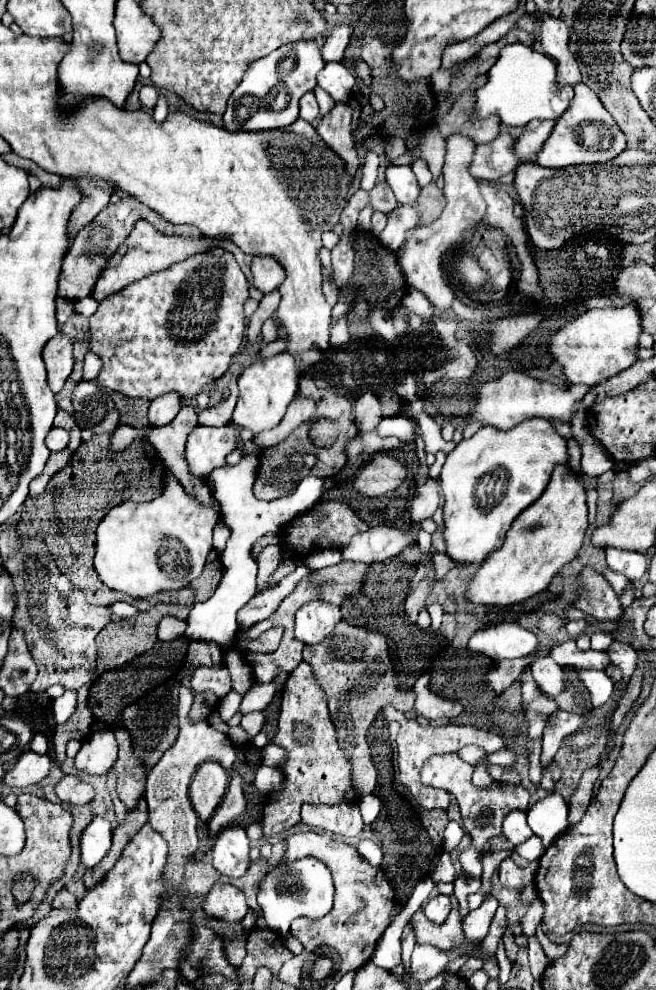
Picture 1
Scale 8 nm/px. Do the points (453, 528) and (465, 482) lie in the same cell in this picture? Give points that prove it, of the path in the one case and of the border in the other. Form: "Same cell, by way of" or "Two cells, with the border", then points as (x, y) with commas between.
Same cell, by way of (464, 505)

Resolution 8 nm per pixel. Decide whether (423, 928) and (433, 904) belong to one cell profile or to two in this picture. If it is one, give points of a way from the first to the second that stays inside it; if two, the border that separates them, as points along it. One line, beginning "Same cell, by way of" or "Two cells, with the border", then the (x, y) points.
Two cells, with the border (424, 911), (426, 918), (430, 922), (443, 924), (451, 910), (450, 897)

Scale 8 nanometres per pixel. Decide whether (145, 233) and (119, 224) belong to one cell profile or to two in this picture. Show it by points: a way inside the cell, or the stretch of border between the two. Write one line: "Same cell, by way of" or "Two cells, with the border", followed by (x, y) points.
Two cells, with the border (132, 231), (137, 221), (147, 220), (150, 224), (154, 225), (154, 228), (159, 229), (164, 234), (194, 238), (201, 235)

